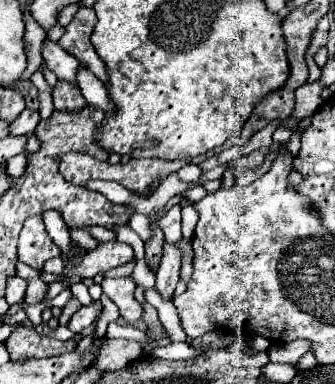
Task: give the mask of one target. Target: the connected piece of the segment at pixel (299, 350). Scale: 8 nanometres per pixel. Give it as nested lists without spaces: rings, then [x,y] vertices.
[[[294,340],[286,344],[272,344],[268,348],[268,358],[270,362],[284,362],[284,364],[296,364],[306,352],[310,352],[310,342],[308,340]]]

